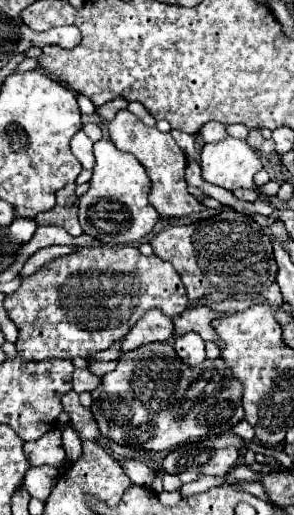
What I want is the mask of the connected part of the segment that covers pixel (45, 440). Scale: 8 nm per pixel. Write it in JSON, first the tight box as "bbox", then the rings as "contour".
{"bbox":[23,429,65,467],"contour":[[[51,429],[49,433],[45,433],[45,437],[25,443],[23,449],[25,449],[27,461],[35,467],[37,465],[59,467],[65,461],[65,449],[61,443],[61,431],[59,429]]]}

